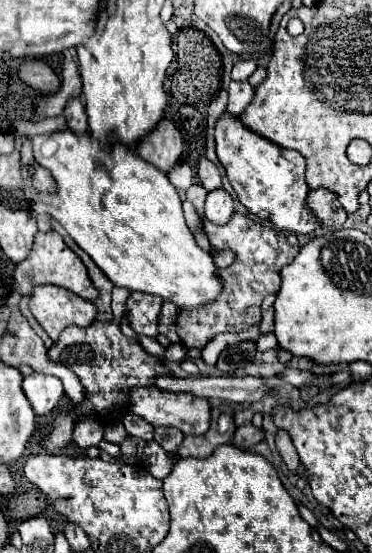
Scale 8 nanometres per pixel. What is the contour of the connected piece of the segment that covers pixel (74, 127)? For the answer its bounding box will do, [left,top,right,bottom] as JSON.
[63,99,87,135]

